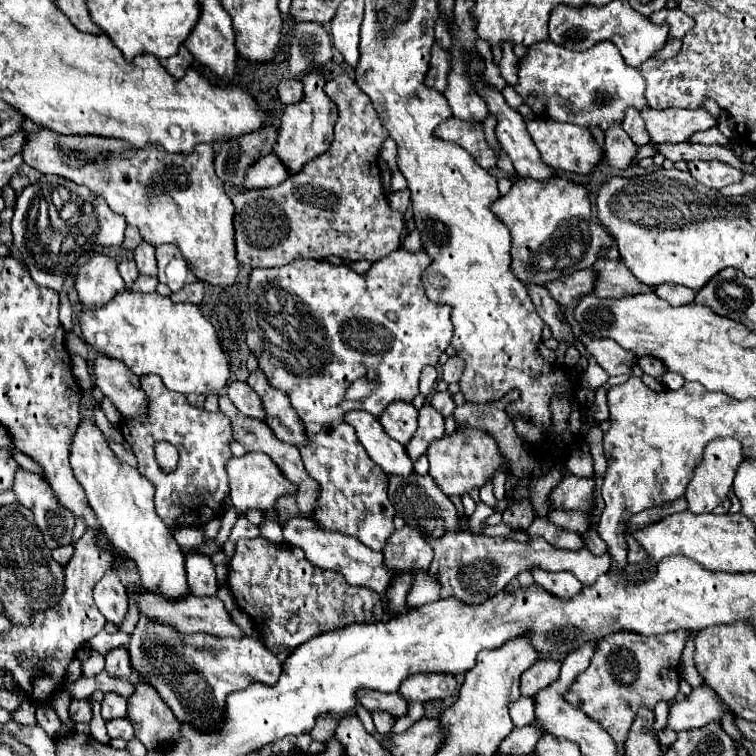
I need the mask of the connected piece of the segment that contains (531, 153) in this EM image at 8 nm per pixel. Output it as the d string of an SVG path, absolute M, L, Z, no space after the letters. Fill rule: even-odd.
M478 80L478 94L486 100L490 112L496 114L496 118L498 118L496 138L498 138L498 142L500 142L500 148L502 148L502 150L508 154L508 158L512 160L516 174L518 174L518 176L524 176L524 178L542 180L542 182L544 182L544 180L550 180L550 178L556 178L556 176L558 176L556 170L550 168L548 164L544 164L544 162L540 160L540 154L538 154L538 150L534 148L532 138L528 136L528 130L526 130L526 122L524 122L524 118L504 102L502 94L496 92L496 90L492 90L492 88L486 88L486 86L482 84L482 80Z

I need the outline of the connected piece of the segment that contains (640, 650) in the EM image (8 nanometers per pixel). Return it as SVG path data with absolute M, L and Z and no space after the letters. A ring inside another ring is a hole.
M688 630L660 636L640 636L634 632L604 636L594 650L590 666L574 678L568 692L564 692L564 698L568 698L574 708L596 720L616 740L618 748L624 748L638 708L654 708L660 700L672 702L678 694L678 664L688 636Z

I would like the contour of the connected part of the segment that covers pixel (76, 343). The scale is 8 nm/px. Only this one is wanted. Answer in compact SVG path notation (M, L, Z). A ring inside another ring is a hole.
M66 334L66 346L72 354L78 354L82 356L86 362L90 362L90 356L88 356L88 346L76 336L76 334Z

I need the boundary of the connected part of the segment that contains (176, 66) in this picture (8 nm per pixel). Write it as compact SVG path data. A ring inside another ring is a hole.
M180 46L180 48L178 48L178 54L162 60L162 64L164 64L164 68L166 68L172 76L182 78L184 72L186 72L186 68L192 64L192 60L194 60L194 58L192 58L192 54L188 52L188 48L186 48L186 46Z

